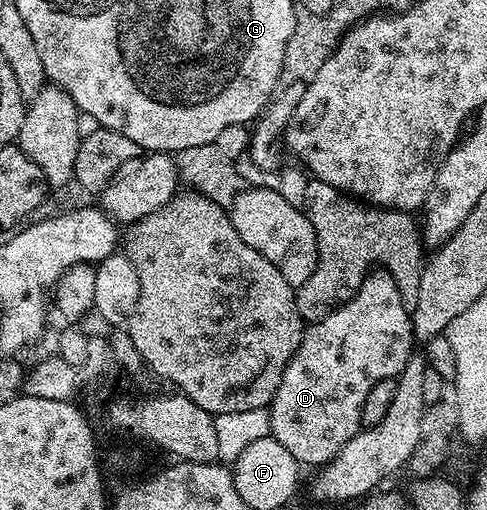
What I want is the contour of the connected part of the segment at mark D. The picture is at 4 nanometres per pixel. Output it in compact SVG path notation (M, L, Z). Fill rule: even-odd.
M374 271L363 276L362 285L353 299L305 326L300 347L292 355L288 367L284 367L280 387L276 387L276 395L268 406L270 436L295 456L299 466L327 465L338 454L340 447L344 447L344 443L348 443L348 439L363 428L362 408L364 399L368 399L368 391L372 391L372 387L384 379L397 378L415 349L410 309L393 276L386 271Z

